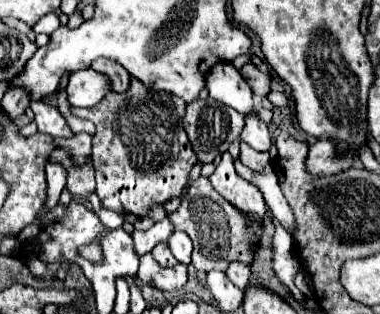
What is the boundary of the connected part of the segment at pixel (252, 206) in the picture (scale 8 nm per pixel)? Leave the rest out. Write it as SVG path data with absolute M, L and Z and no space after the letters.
M223 153L223 157L221 157L215 173L209 177L209 181L225 199L229 199L235 207L241 207L241 211L249 219L257 219L257 217L265 215L267 205L263 201L261 191L235 173L229 153Z

